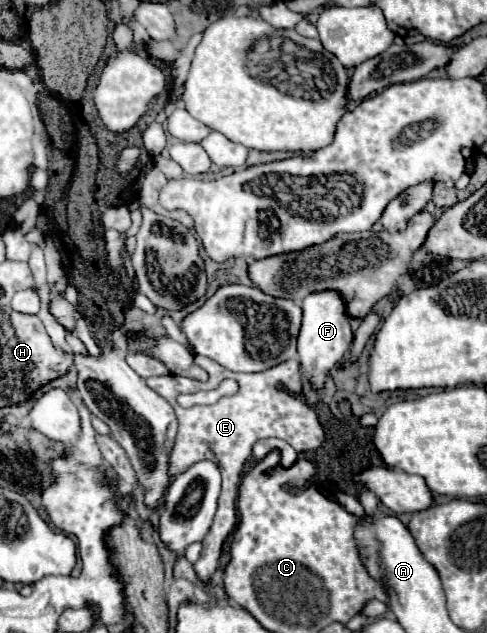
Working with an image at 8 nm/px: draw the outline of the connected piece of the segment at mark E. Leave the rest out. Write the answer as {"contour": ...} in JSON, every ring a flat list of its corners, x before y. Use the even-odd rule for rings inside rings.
{"contour":[[201,355,195,357,195,363,209,373,207,383,195,381,189,377,179,377,179,375,165,375,165,377,147,379,147,385,153,391,157,391,163,399,167,399,177,413,179,433,177,433,175,447,171,451,171,473,177,475,189,467,189,445,193,439,199,439,199,441,209,443,211,451,215,453,219,471,223,475,223,487,221,487,219,507,217,507,213,525,203,539,203,551,201,551,197,563,193,563,193,569,195,569,199,581,209,585,213,573,219,567,219,555,221,555,223,541,227,539,227,535,233,531,233,527,237,523,237,507,235,507,237,491,239,491,239,483,241,483,243,465,251,455,251,447,259,439,277,437,277,439,285,439,295,451,311,451,321,445,323,429,317,421,315,411,309,409,309,405,305,401,303,375,301,375,297,359,289,359,285,363,279,363,277,367,271,367,269,371,261,371,261,373,233,373,233,371,221,367,219,363,213,363,213,359,205,359],[227,377,237,379,237,383,239,383,237,395,221,397,215,405,195,405,191,409,183,409,177,405,179,393,197,393,197,391,217,389,219,383],[289,393,297,393,297,397,289,395]]}

